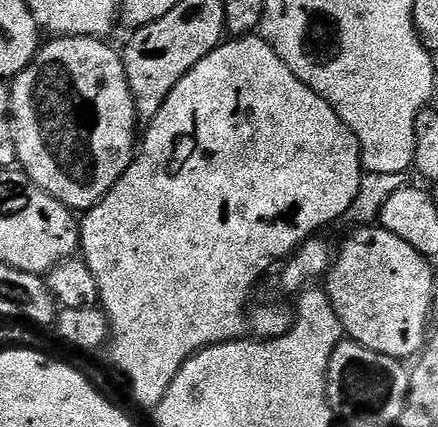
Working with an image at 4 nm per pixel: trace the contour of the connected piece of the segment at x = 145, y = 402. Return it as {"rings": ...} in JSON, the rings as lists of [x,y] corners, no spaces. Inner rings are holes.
{"rings":[[[257,33],[230,38],[210,55],[203,57],[203,61],[199,61],[199,65],[190,69],[181,78],[179,85],[171,89],[167,101],[163,101],[163,109],[159,109],[154,119],[148,120],[146,127],[149,128],[146,131],[144,128],[139,150],[127,173],[119,177],[117,184],[96,205],[84,212],[79,223],[79,251],[95,277],[100,306],[109,316],[113,363],[129,378],[129,387],[133,390],[134,397],[143,406],[153,409],[163,401],[181,366],[204,347],[243,339],[250,333],[258,339],[278,339],[288,333],[294,320],[290,308],[288,311],[285,307],[257,307],[253,312],[245,308],[253,295],[253,286],[260,281],[261,274],[272,263],[280,264],[288,259],[306,239],[312,239],[318,233],[324,232],[321,230],[328,223],[335,222],[340,215],[345,215],[352,209],[353,202],[361,195],[363,164],[359,141],[339,117],[336,109],[323,101],[323,97],[315,93],[315,89],[303,85],[303,81],[299,81],[299,77],[295,77],[295,73],[287,69],[283,57],[279,57],[271,44]]]}

